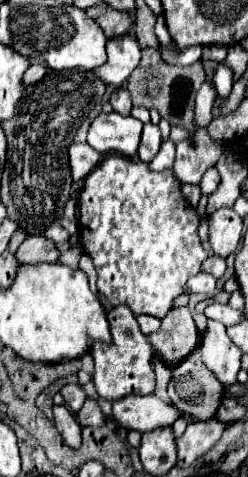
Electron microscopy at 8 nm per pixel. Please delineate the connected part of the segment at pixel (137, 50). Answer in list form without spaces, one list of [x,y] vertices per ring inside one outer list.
[[[121,35],[107,41],[107,63],[97,67],[93,73],[105,83],[113,87],[121,87],[135,67],[141,61],[141,47],[129,35]]]

